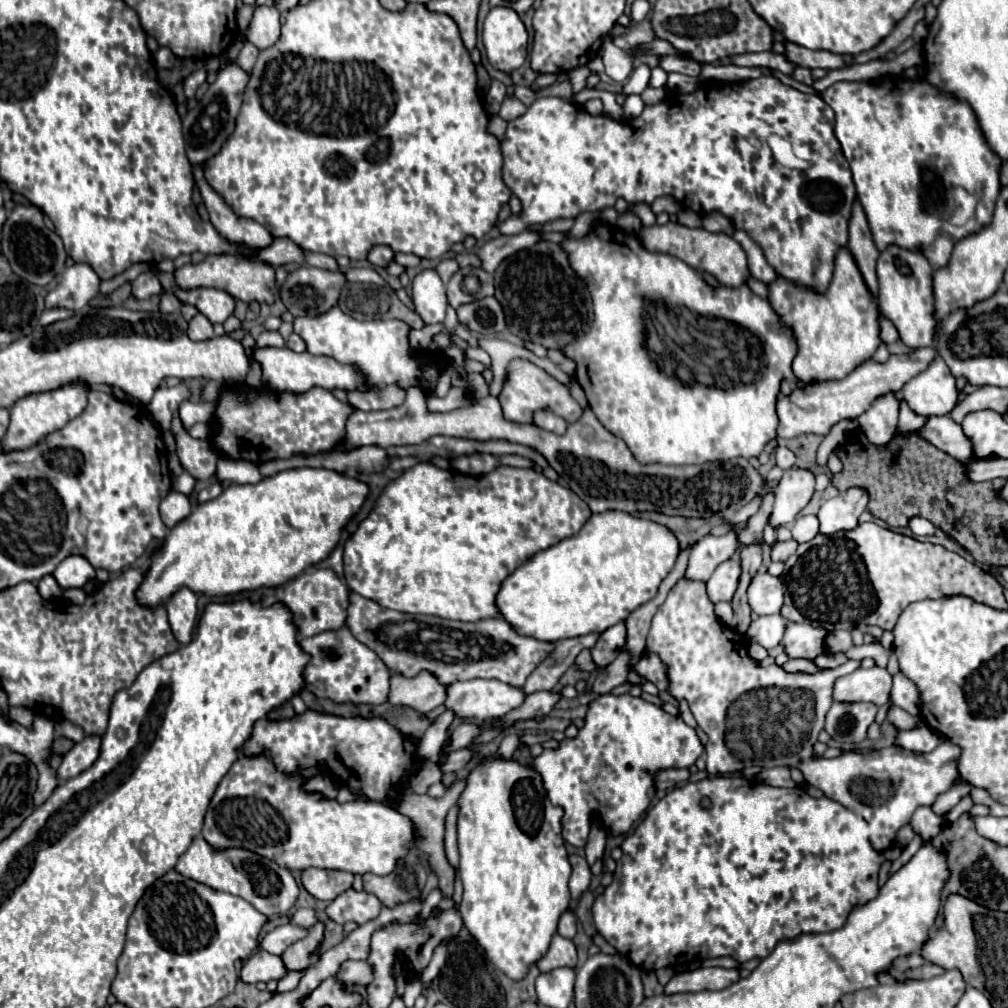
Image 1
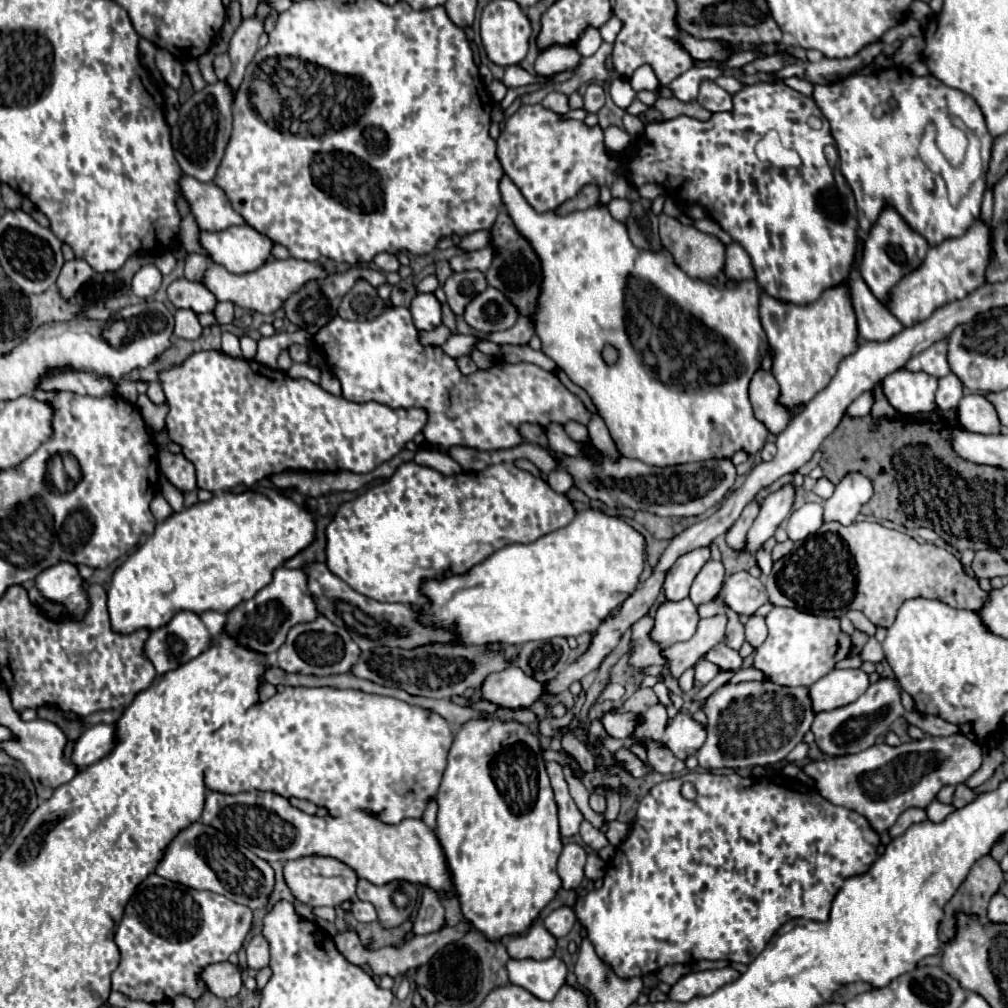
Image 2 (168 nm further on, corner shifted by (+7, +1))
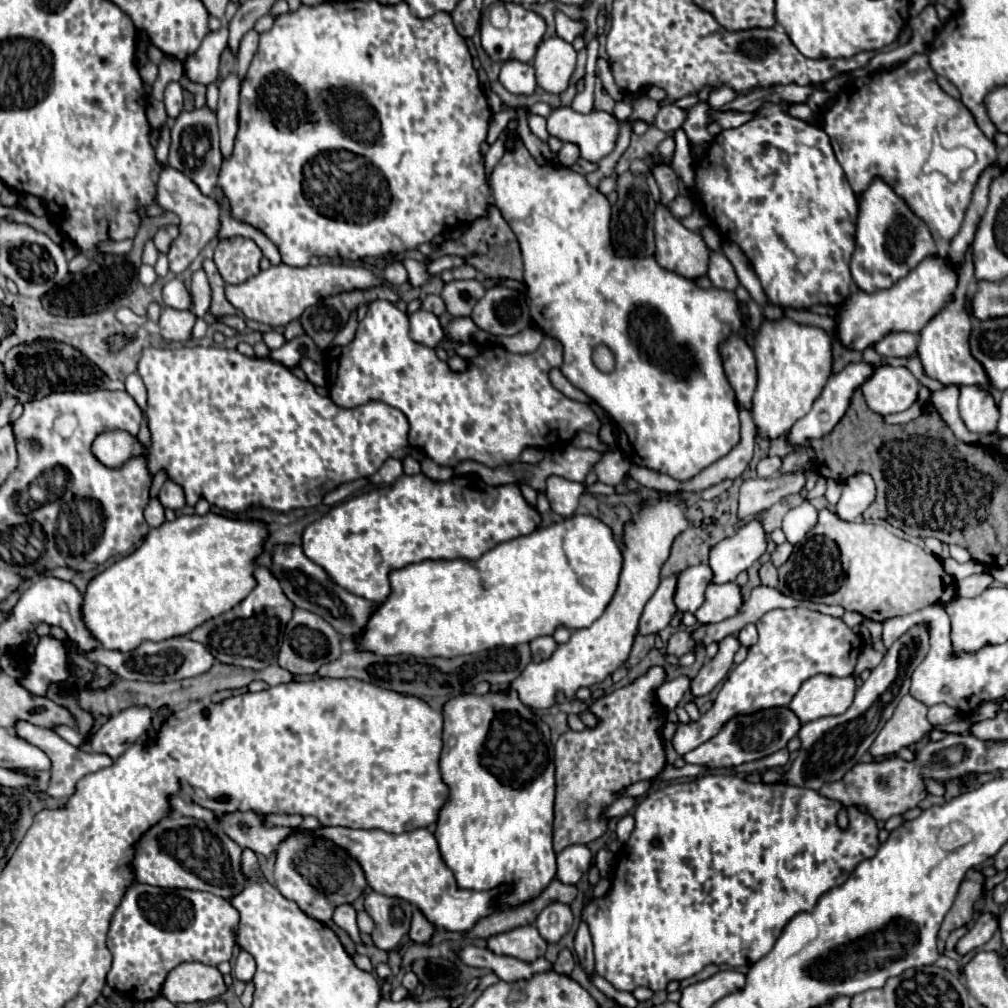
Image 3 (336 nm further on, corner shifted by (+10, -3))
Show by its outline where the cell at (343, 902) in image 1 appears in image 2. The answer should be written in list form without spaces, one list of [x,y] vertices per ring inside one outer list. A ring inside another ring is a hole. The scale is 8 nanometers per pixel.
[[[359,899],[353,903],[351,913],[353,913],[353,917],[355,917],[357,921],[363,921],[363,923],[371,923],[371,921],[377,919],[375,907],[373,907],[371,903],[367,903],[367,901],[359,901]]]

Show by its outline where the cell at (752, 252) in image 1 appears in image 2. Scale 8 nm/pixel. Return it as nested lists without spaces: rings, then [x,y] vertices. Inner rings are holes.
[[[731,243],[731,245],[725,247],[725,267],[723,267],[723,271],[731,281],[755,279],[755,271],[753,271],[753,265],[749,261],[749,255],[737,243]]]

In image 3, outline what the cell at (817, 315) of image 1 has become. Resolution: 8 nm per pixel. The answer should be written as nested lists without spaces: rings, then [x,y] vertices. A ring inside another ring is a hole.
[[[764,317],[760,331],[756,335],[754,355],[758,361],[758,387],[756,387],[756,393],[752,399],[752,417],[754,417],[754,423],[762,437],[778,439],[792,427],[794,421],[802,419],[810,411],[814,399],[820,395],[822,387],[826,385],[828,377],[832,375],[832,363],[834,363],[832,337],[820,327],[802,325],[802,323],[796,323],[786,317],[780,317],[780,319]]]

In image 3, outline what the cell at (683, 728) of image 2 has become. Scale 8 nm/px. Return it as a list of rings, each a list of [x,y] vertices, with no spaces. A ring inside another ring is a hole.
[[[792,607],[792,609],[774,609],[772,613],[766,613],[756,623],[756,627],[760,633],[758,643],[752,645],[748,649],[748,657],[730,671],[712,709],[704,713],[698,721],[682,723],[676,729],[672,745],[678,755],[686,755],[688,751],[712,739],[720,731],[720,727],[734,715],[788,705],[802,687],[802,683],[818,673],[834,677],[852,675],[854,657],[848,639],[860,639],[860,637],[856,637],[844,625],[842,619],[822,615],[806,607]]]

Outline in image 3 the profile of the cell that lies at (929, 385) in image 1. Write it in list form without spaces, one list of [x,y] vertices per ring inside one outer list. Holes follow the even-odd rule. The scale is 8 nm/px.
[[[880,367],[870,381],[862,385],[868,407],[878,415],[900,413],[918,399],[920,381],[906,367]]]

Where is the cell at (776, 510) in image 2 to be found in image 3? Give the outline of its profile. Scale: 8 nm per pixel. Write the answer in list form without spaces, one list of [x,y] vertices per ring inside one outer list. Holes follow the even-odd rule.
[[[752,519],[744,527],[740,527],[732,537],[726,537],[710,551],[710,567],[714,571],[714,583],[728,583],[738,577],[738,573],[746,571],[754,561],[758,561],[766,553],[766,531],[760,519]]]

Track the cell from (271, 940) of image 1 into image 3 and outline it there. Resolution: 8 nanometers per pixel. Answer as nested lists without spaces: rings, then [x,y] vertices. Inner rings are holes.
[[[240,951],[238,959],[236,959],[236,971],[234,971],[236,979],[250,981],[254,977],[254,969],[256,969],[254,957],[250,957],[250,953],[246,953],[246,951]]]

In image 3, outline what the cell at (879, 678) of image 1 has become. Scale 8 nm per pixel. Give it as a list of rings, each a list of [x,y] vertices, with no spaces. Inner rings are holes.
[[[814,675],[802,683],[800,691],[788,705],[802,723],[814,721],[826,715],[840,715],[854,701],[856,681],[854,677],[830,677]]]

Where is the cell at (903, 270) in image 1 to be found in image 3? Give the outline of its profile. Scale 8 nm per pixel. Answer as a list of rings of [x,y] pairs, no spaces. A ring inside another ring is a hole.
[[[876,179],[860,199],[858,227],[856,227],[856,251],[852,255],[852,279],[866,291],[878,291],[892,287],[898,279],[906,277],[924,257],[936,253],[936,243],[926,227],[908,205],[888,187],[884,181]]]

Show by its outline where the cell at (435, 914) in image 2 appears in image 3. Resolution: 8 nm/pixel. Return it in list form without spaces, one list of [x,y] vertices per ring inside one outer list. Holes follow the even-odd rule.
[[[414,909],[412,927],[410,927],[410,939],[414,943],[424,943],[424,941],[430,941],[434,931],[436,931],[434,925],[430,925],[430,921],[426,921],[426,917],[422,917],[422,911]]]

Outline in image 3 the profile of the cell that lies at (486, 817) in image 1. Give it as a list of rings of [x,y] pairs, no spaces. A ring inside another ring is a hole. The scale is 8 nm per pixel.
[[[502,691],[502,693],[486,693],[482,697],[478,695],[458,695],[450,699],[444,705],[444,749],[440,757],[440,771],[442,771],[442,781],[448,785],[448,797],[444,807],[438,813],[438,827],[436,827],[436,841],[440,845],[440,853],[444,863],[452,869],[458,887],[460,889],[474,889],[474,891],[490,891],[490,889],[500,889],[510,885],[508,891],[498,893],[494,897],[494,907],[496,909],[514,909],[524,903],[534,901],[544,893],[544,889],[552,883],[556,877],[556,853],[552,849],[552,821],[554,821],[554,747],[550,743],[550,729],[548,725],[532,713],[530,707],[522,705],[518,695],[514,691]]]

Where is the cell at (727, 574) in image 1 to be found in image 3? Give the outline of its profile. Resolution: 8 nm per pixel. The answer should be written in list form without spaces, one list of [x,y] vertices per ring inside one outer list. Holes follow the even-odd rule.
[[[696,565],[696,567],[688,567],[680,573],[678,579],[678,587],[676,587],[676,595],[674,595],[674,603],[680,611],[690,611],[694,613],[702,601],[704,601],[704,593],[706,593],[706,585],[710,585],[714,579],[710,565]]]

